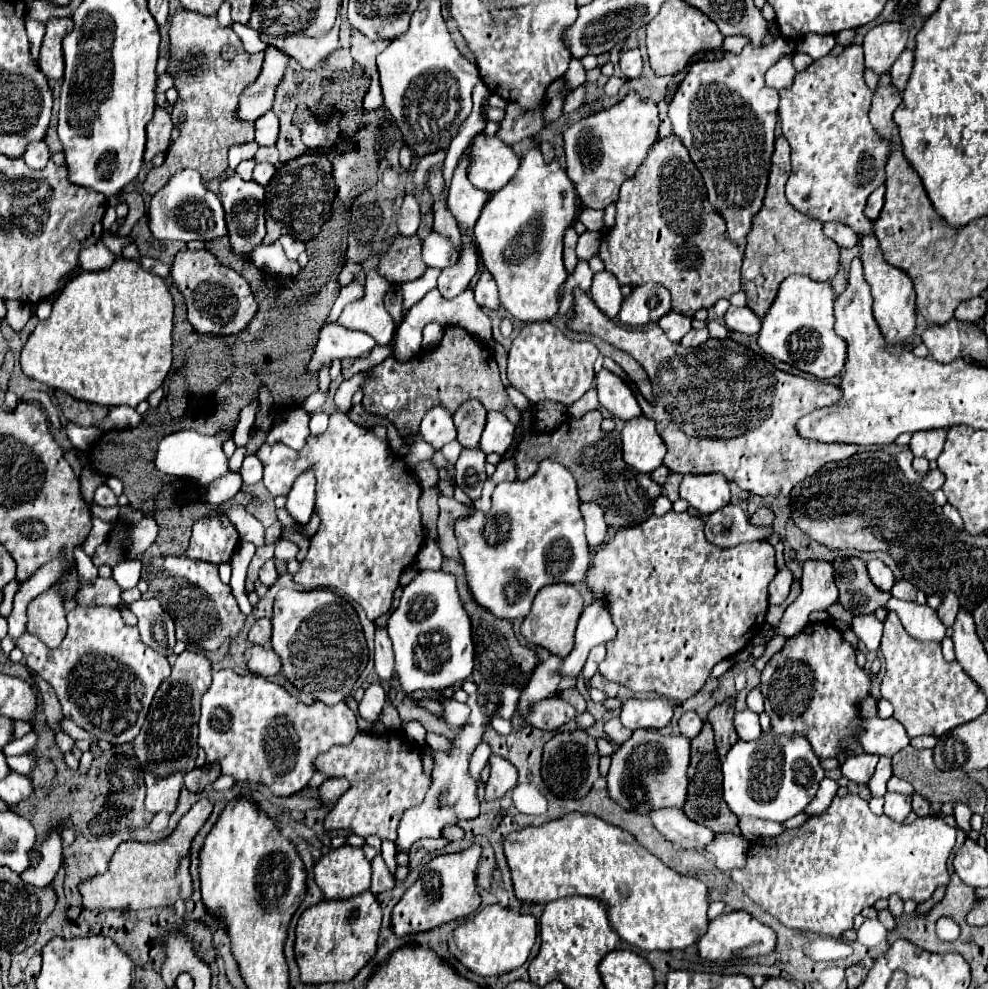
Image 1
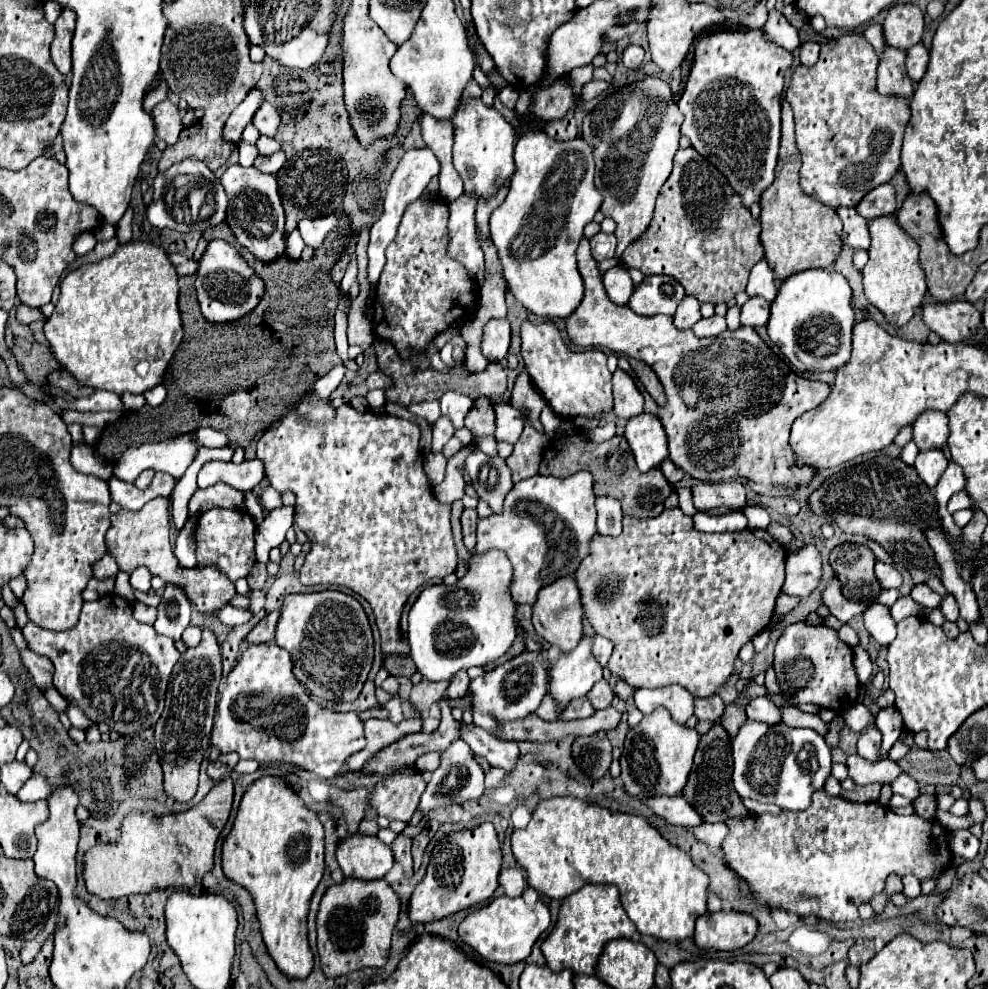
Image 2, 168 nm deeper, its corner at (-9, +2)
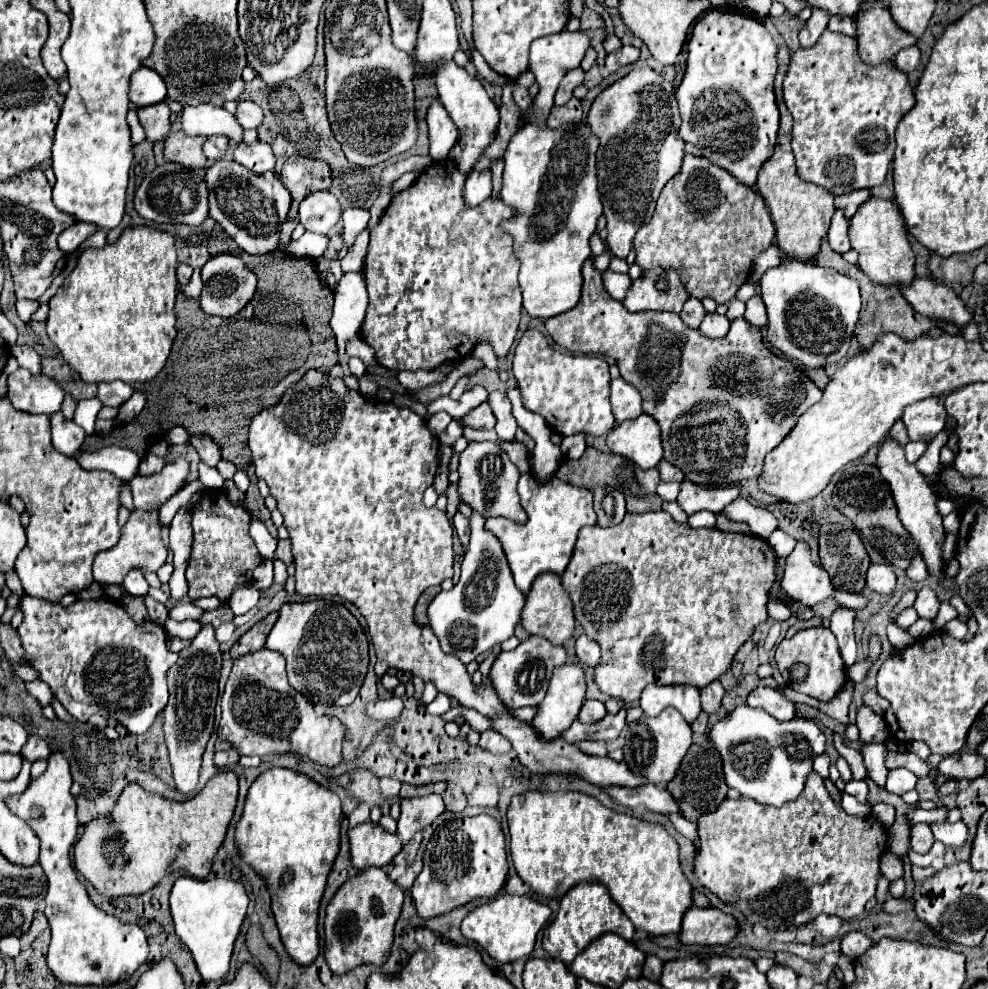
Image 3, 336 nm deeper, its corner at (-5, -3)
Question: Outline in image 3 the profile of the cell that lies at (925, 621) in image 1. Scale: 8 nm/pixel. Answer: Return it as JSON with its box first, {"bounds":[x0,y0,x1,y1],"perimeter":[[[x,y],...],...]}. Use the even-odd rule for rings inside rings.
{"bounds":[782,542,868,608],"perimeter":[[[798,542],[792,554],[786,558],[782,590],[792,600],[802,602],[806,606],[814,606],[826,598],[834,598],[840,606],[846,608],[860,608],[868,604],[868,600],[860,594],[836,590],[830,582],[828,572],[822,566],[812,564],[810,548],[804,542]]]}

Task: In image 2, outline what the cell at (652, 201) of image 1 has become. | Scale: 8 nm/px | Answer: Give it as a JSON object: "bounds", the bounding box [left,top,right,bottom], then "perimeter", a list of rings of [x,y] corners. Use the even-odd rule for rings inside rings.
{"bounds":[622,149,764,303],"perimeter":[[[678,149],[674,157],[674,169],[660,189],[654,217],[648,229],[632,241],[622,253],[622,263],[630,269],[642,271],[646,277],[650,275],[670,275],[684,289],[686,295],[694,295],[700,303],[728,303],[736,293],[746,289],[748,275],[752,267],[764,257],[764,249],[760,245],[760,225],[752,219],[750,211],[740,205],[740,197],[732,193],[728,181],[720,175],[720,171],[706,161],[696,149]]]}

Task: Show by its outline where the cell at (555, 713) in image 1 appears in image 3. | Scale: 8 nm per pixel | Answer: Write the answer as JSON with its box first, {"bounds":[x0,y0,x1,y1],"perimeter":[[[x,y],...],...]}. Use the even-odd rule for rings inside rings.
{"bounds":[580,700,606,724],"perimeter":[[[586,700],[584,702],[584,706],[582,706],[582,710],[580,710],[580,722],[584,722],[584,724],[592,724],[592,722],[598,722],[598,720],[602,720],[606,716],[606,706],[602,704],[602,702],[598,702],[598,700]]]}

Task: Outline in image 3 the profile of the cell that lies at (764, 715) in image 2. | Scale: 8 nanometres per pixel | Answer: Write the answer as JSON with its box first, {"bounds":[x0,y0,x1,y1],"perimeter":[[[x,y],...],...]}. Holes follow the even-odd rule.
{"bounds":[748,686,796,720],"perimeter":[[[758,686],[750,696],[748,696],[750,706],[760,706],[768,710],[774,718],[778,720],[792,720],[796,716],[794,702],[788,700],[780,690],[768,688],[768,686]]]}

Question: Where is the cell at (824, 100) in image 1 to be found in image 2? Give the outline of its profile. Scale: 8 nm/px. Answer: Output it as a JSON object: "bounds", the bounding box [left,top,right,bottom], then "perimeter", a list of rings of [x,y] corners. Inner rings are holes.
{"bounds":[786,35,910,209],"perimeter":[[[844,35],[834,43],[822,45],[820,59],[814,67],[798,65],[786,91],[786,101],[794,111],[796,143],[802,157],[800,189],[832,209],[856,207],[874,187],[888,183],[900,167],[900,149],[910,119],[910,101],[880,97],[876,91],[876,67],[878,57],[872,45],[862,35]]]}

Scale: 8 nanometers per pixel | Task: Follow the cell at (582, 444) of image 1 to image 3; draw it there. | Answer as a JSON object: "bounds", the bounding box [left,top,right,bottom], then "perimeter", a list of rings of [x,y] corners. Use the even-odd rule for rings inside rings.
{"bounds":[556,448,662,512],"perimeter":[[[586,448],[586,452],[582,454],[582,458],[578,458],[578,460],[564,458],[562,464],[560,464],[560,468],[558,468],[558,472],[556,472],[556,476],[562,482],[568,482],[572,486],[582,486],[582,488],[592,488],[592,486],[596,486],[596,482],[618,480],[620,486],[622,486],[622,492],[626,496],[626,508],[628,508],[628,512],[658,512],[662,508],[662,500],[656,494],[656,486],[660,482],[658,468],[642,470],[632,460],[620,458],[616,454],[600,452],[596,448]]]}

